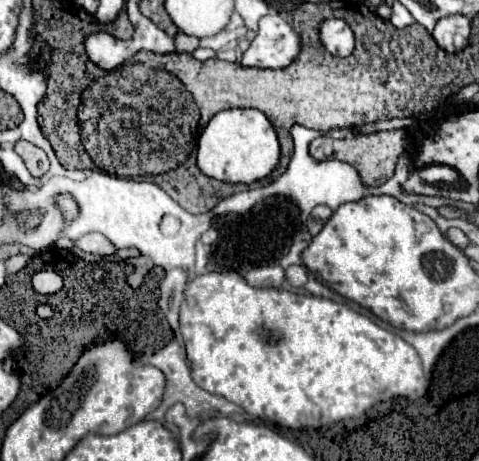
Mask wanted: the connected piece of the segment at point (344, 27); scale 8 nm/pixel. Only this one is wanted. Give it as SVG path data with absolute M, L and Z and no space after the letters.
M324 19L320 23L322 47L338 57L350 57L354 51L354 33L344 19Z

